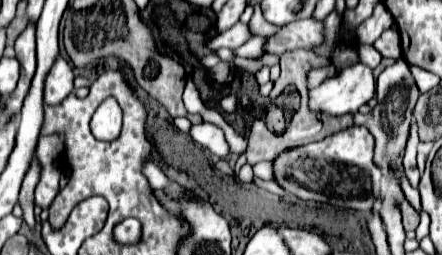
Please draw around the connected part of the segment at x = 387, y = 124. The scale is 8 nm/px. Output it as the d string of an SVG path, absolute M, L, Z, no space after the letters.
M398 59L394 65L386 67L376 79L376 105L372 107L372 121L368 125L368 131L374 135L374 163L378 163L382 171L394 171L396 175L400 175L400 187L406 201L420 213L420 195L408 183L408 177L404 175L404 167L402 167L402 155L412 125L412 109L418 101L418 95L420 91L404 59Z

